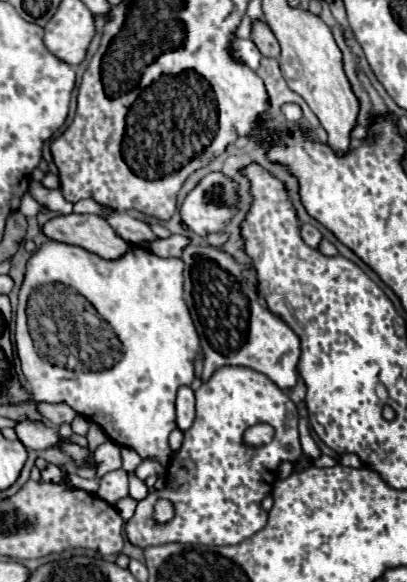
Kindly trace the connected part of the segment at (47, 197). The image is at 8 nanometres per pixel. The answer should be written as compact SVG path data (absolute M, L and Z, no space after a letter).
M32 181L32 183L30 183L30 195L32 195L40 205L46 205L46 207L52 209L52 211L58 211L58 213L64 213L64 215L72 213L72 205L62 197L60 189L48 191L48 189L44 189L38 181Z

